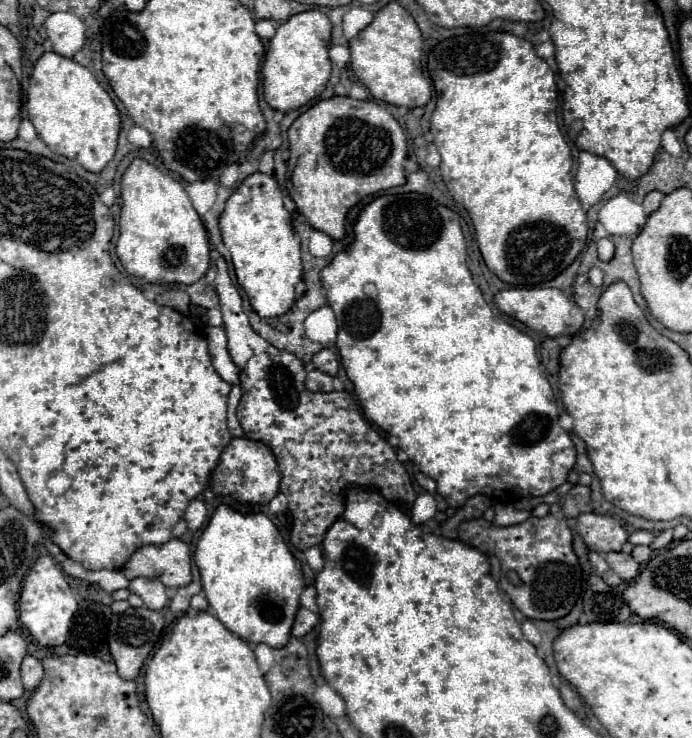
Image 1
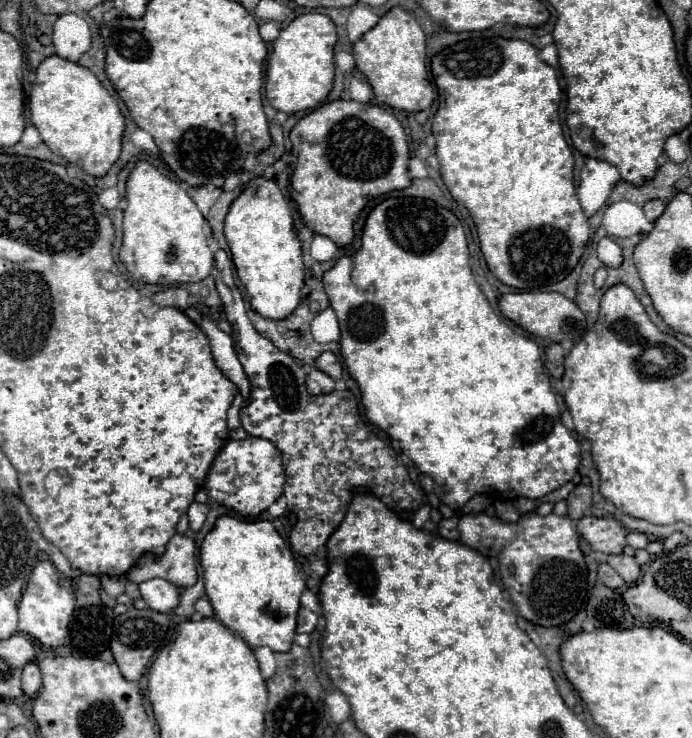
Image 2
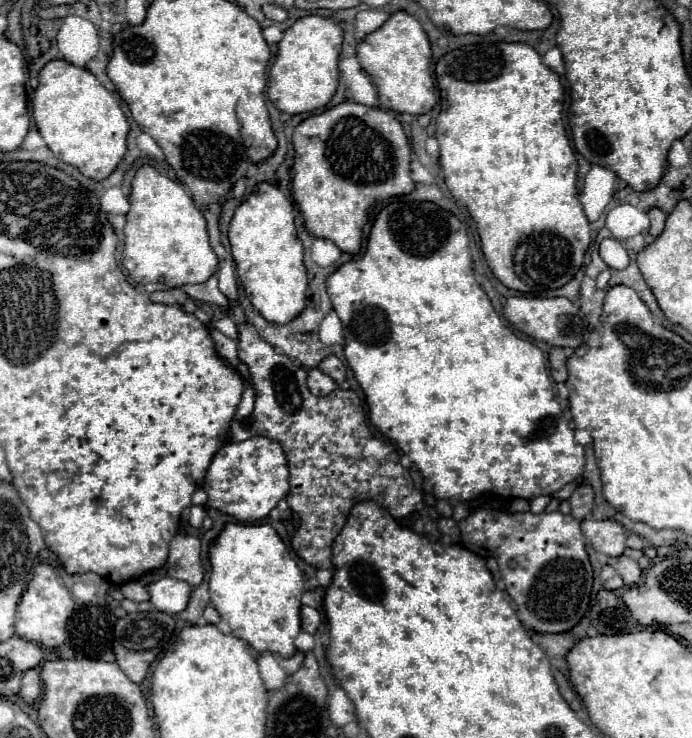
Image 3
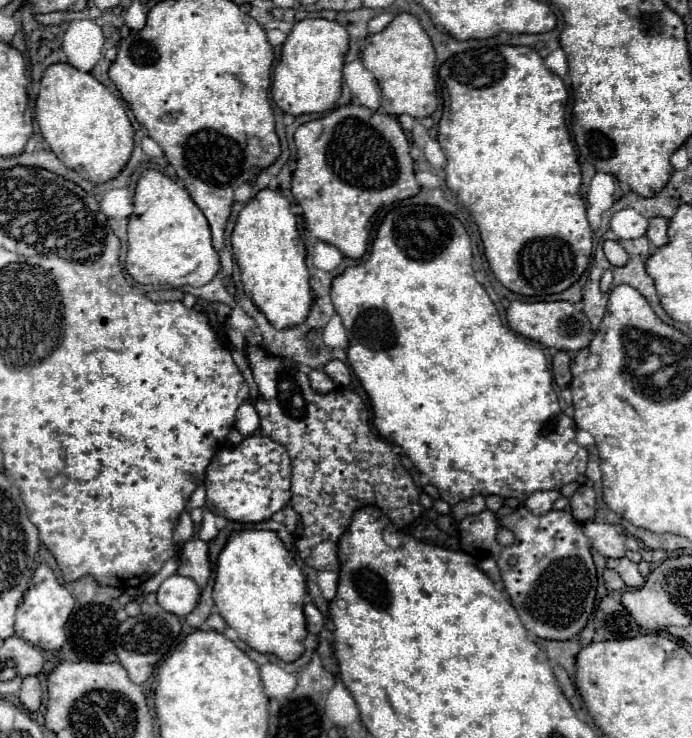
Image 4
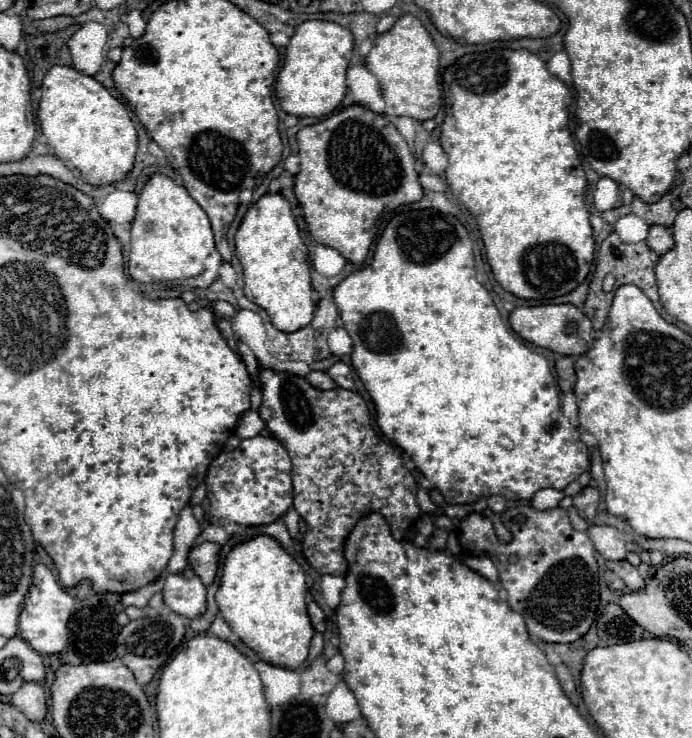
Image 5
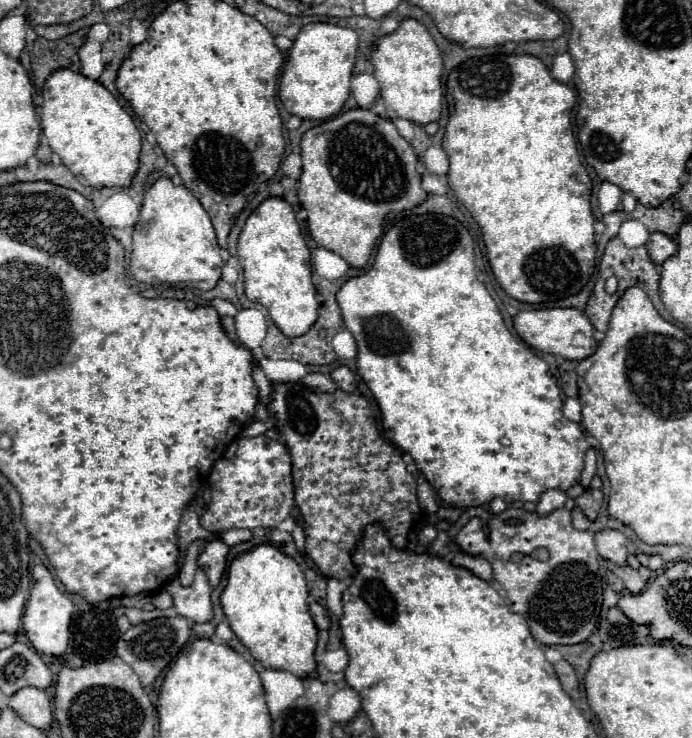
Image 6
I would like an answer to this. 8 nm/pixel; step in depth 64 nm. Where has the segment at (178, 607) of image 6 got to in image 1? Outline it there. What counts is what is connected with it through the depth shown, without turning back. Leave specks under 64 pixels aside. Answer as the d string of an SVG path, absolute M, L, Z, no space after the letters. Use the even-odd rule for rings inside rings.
M134 578L128 584L128 590L132 594L138 594L144 604L152 610L162 610L168 604L166 586L156 578Z

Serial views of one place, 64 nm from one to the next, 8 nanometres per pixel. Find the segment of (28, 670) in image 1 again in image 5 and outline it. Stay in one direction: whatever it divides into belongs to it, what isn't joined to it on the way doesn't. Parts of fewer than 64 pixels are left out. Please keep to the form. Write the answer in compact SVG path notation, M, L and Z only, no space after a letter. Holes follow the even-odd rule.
M26 682L14 696L12 704L24 712L26 718L38 722L46 716L46 694L42 684Z

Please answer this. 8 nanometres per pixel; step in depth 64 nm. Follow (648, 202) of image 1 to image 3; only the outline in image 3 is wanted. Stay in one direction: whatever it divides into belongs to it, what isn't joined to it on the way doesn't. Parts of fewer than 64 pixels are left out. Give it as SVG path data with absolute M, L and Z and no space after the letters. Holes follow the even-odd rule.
M658 206L648 210L648 218L652 222L652 226L650 226L650 234L652 236L658 236L660 228L664 228L664 216L666 216L666 212L662 208L658 208Z

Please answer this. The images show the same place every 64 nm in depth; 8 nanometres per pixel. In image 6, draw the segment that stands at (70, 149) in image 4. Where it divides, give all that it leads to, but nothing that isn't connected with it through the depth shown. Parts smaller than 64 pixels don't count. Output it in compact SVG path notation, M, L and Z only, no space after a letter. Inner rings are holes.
M70 68L54 70L42 88L42 96L42 132L64 166L84 186L130 186L138 170L140 132L118 100L100 82Z

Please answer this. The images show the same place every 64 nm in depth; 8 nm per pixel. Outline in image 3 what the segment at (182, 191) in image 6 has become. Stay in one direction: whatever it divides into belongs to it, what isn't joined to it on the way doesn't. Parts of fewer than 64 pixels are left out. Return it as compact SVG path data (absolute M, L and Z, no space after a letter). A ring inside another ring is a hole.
M148 164L138 168L132 180L122 264L136 282L160 282L168 288L206 282L218 268L202 210L178 182L162 176Z

